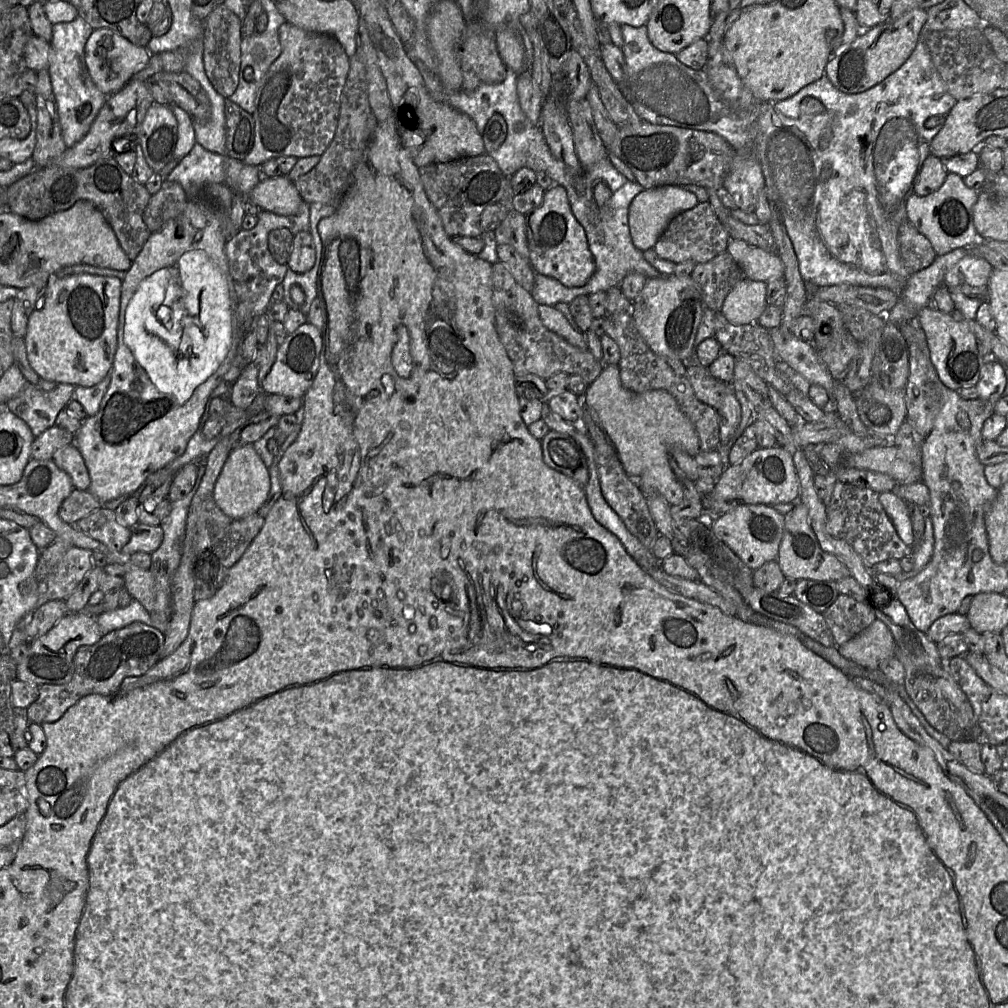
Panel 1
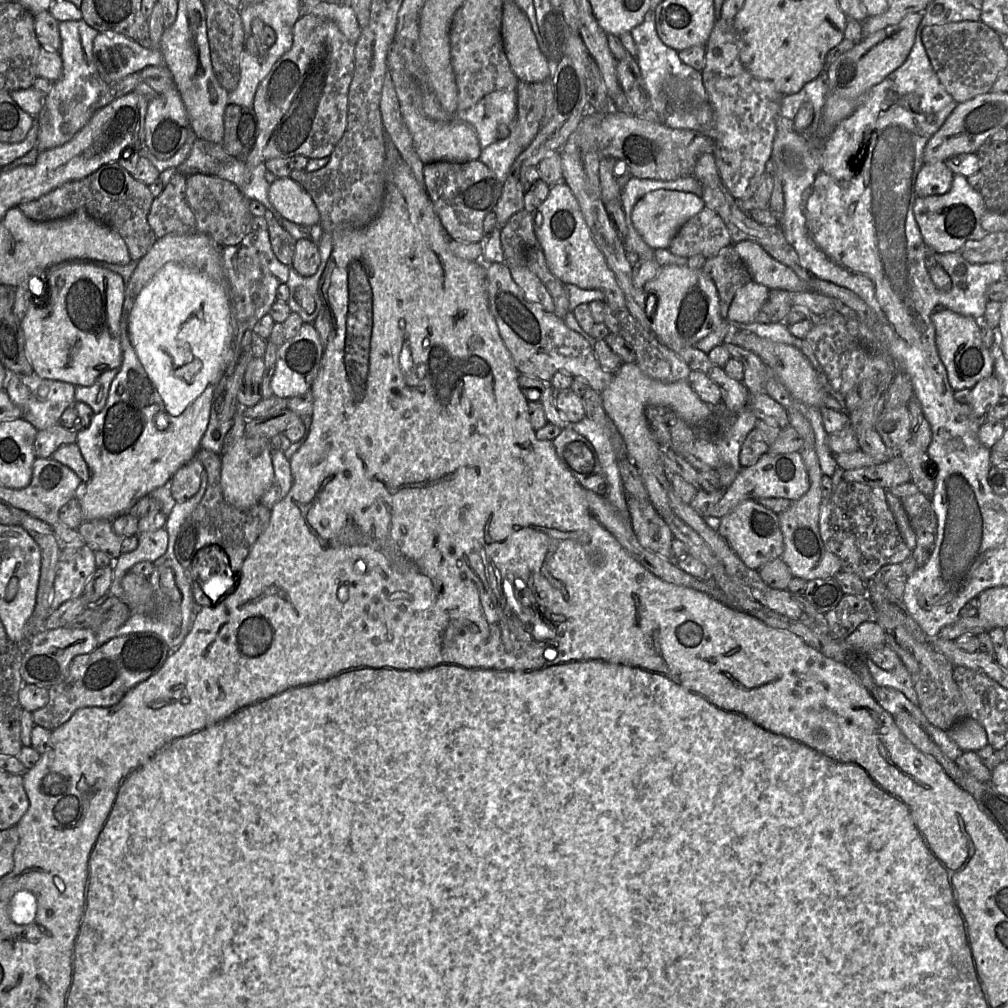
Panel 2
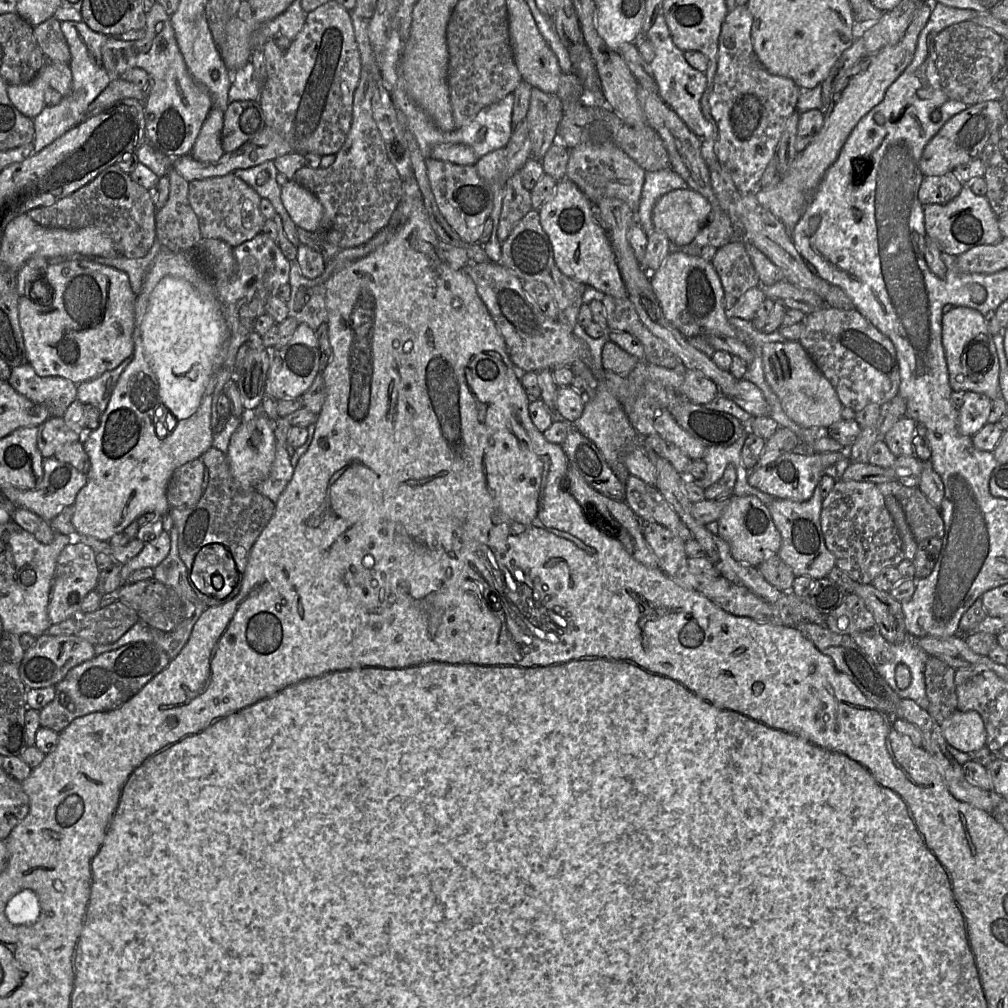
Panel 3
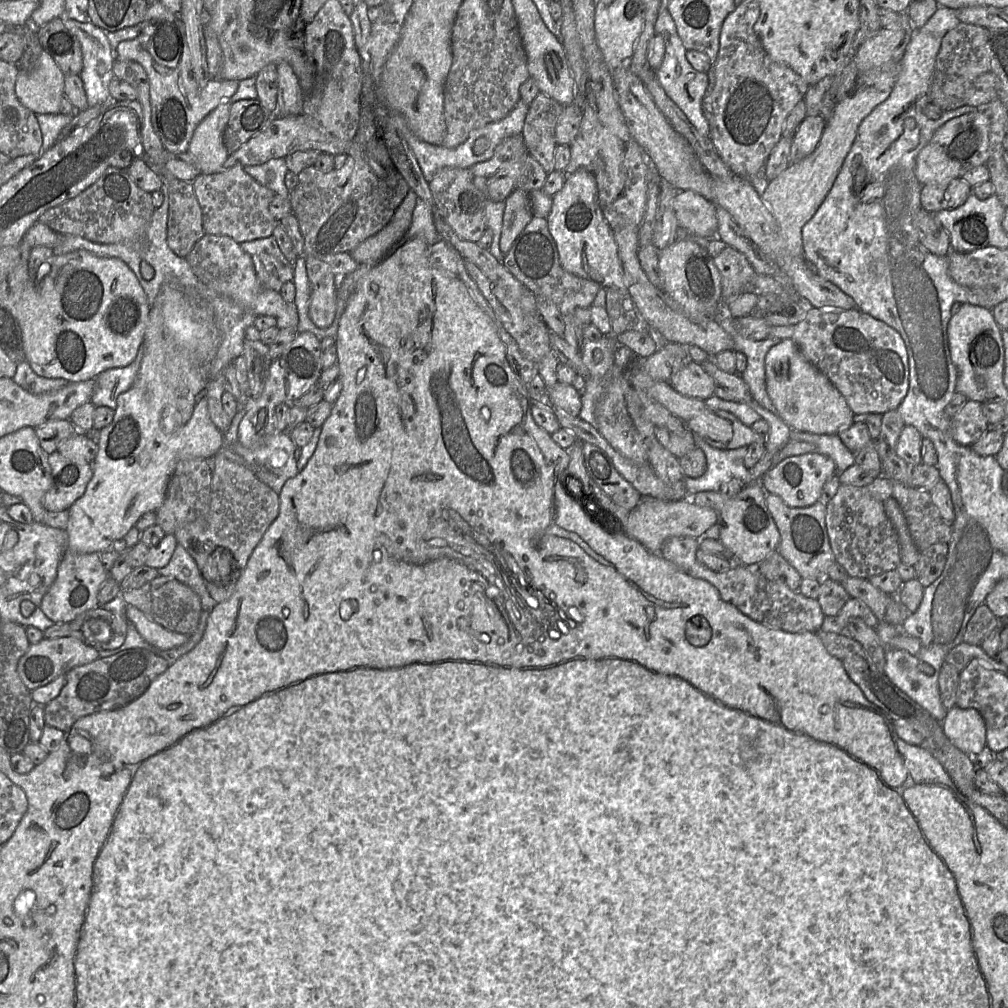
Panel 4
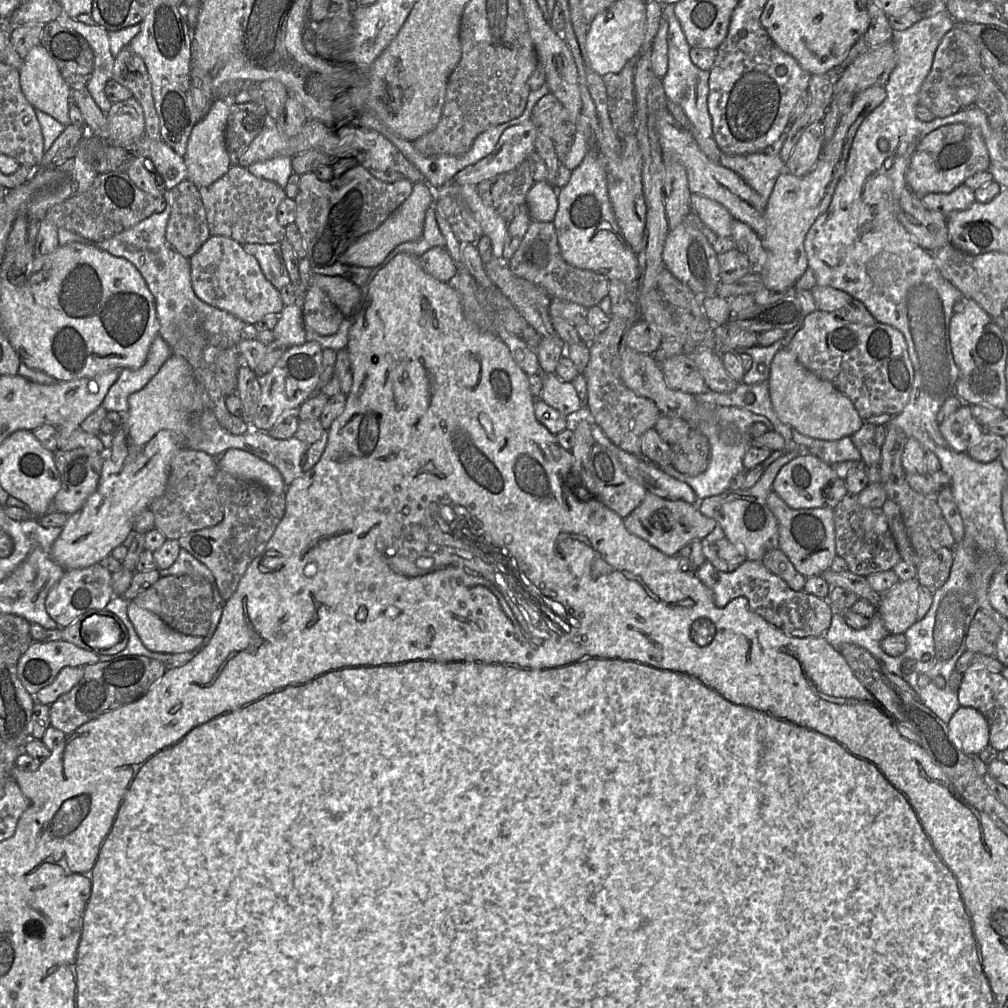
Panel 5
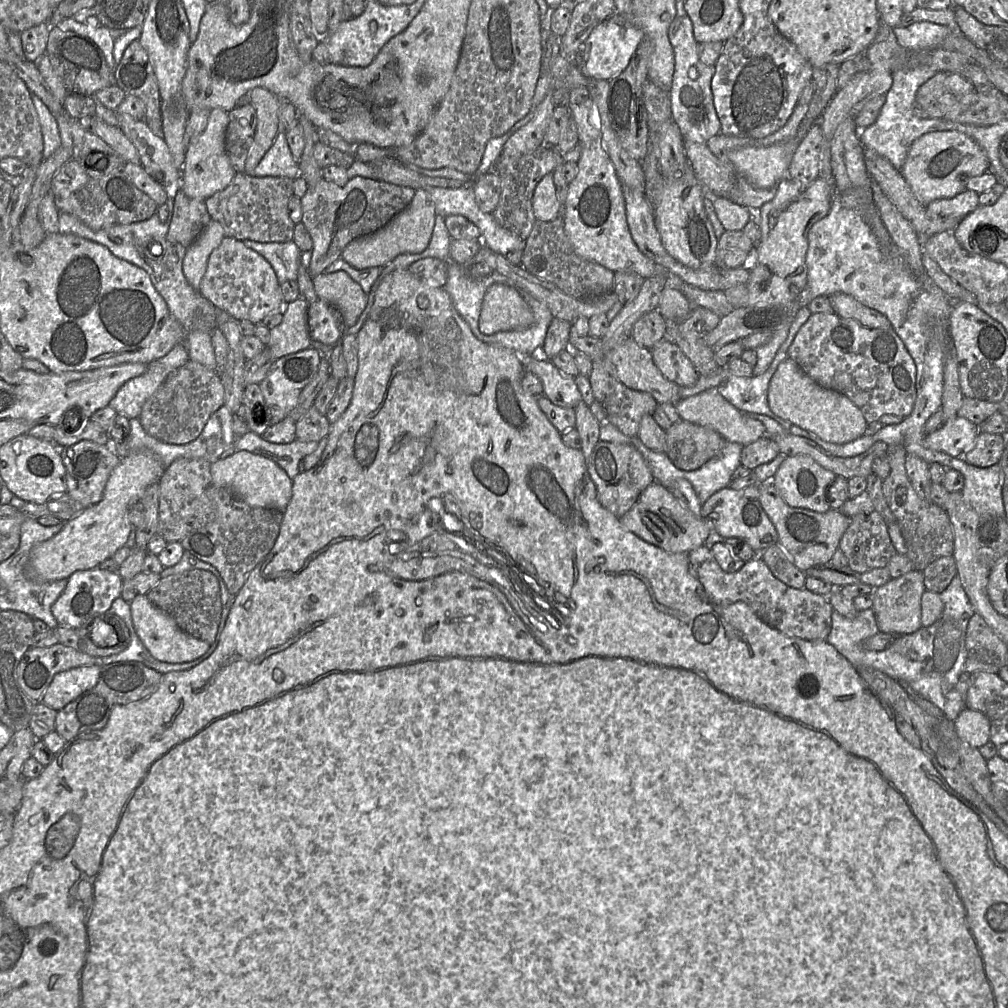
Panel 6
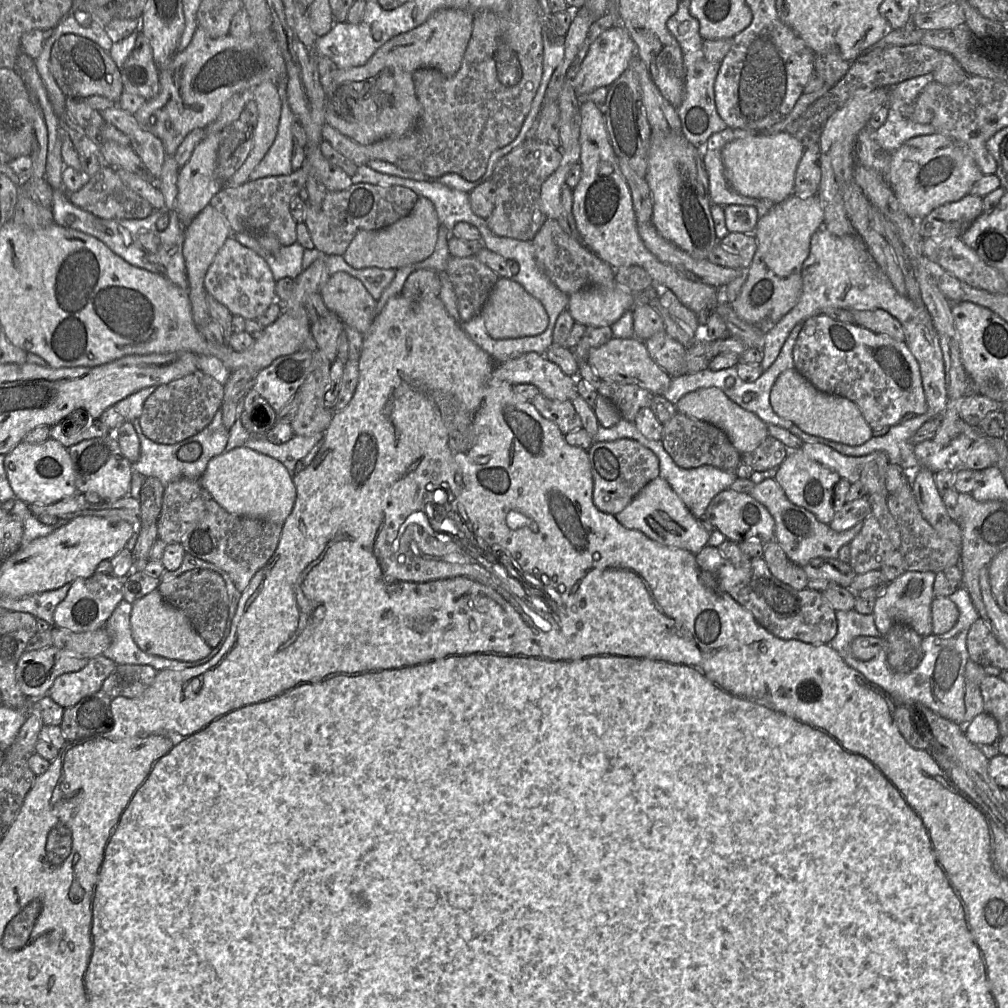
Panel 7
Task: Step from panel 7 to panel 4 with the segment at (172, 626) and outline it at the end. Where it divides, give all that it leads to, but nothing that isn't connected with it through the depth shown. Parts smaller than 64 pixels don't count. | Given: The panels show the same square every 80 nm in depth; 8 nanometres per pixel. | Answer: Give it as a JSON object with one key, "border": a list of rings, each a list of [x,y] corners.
{"border":[[[127,605],[126,615],[138,633],[150,645],[160,650],[170,650],[180,647],[189,640],[189,636],[187,635],[171,632],[151,621],[143,612],[132,605]]]}

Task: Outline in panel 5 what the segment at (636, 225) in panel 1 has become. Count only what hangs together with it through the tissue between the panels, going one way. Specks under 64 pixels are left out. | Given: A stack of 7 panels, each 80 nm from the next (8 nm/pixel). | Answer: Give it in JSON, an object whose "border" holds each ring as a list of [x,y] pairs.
{"border":[[[692,194],[690,209],[691,213],[697,215],[701,222],[710,228],[717,237],[731,235],[734,218],[723,205],[709,198]]]}

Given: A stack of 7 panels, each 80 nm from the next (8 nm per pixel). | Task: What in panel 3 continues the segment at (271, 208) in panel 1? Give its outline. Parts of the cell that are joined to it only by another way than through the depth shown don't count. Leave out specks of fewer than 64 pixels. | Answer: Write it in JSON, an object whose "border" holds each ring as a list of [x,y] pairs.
{"border":[[[288,180],[281,186],[281,201],[292,222],[307,231],[316,231],[323,215],[318,199],[306,188]]]}

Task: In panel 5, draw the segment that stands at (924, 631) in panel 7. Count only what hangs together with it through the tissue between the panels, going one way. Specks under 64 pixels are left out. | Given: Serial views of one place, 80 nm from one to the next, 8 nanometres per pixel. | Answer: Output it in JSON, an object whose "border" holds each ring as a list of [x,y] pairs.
{"border":[[[917,578],[900,580],[880,594],[877,612],[890,634],[904,634],[918,620],[919,586]]]}

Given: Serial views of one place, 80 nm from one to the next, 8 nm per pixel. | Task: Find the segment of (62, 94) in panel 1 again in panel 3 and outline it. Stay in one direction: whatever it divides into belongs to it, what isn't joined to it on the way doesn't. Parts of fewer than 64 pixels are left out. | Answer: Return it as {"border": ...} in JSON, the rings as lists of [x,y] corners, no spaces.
{"border":[[[68,20],[61,22],[60,26],[71,54],[68,66],[72,72],[72,90],[68,96],[63,97],[58,105],[46,105],[41,113],[33,118],[35,153],[42,151],[71,128],[81,123],[88,106],[114,78],[105,69],[102,61],[101,49],[107,39],[106,35],[95,32],[84,21],[75,22]]]}

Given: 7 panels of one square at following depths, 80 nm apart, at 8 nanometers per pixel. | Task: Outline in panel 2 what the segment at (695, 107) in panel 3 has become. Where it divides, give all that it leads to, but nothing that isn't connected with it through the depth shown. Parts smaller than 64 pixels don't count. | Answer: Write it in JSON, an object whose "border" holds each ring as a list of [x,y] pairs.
{"border":[[[644,20],[629,33],[636,44],[635,59],[640,69],[643,88],[661,123],[671,128],[696,132],[703,132],[702,126],[714,126],[715,115],[710,114],[710,101],[701,72],[683,63],[678,52],[661,41],[654,20]]]}

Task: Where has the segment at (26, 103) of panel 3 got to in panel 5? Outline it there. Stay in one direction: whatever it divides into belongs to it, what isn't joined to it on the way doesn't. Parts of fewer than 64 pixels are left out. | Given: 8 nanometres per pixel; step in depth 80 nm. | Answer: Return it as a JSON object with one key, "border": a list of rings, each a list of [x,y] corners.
{"border":[[[41,44],[31,49],[24,58],[23,65],[19,71],[21,91],[33,108],[50,115],[65,127],[71,124],[69,105],[72,89],[63,79],[55,61]]]}

